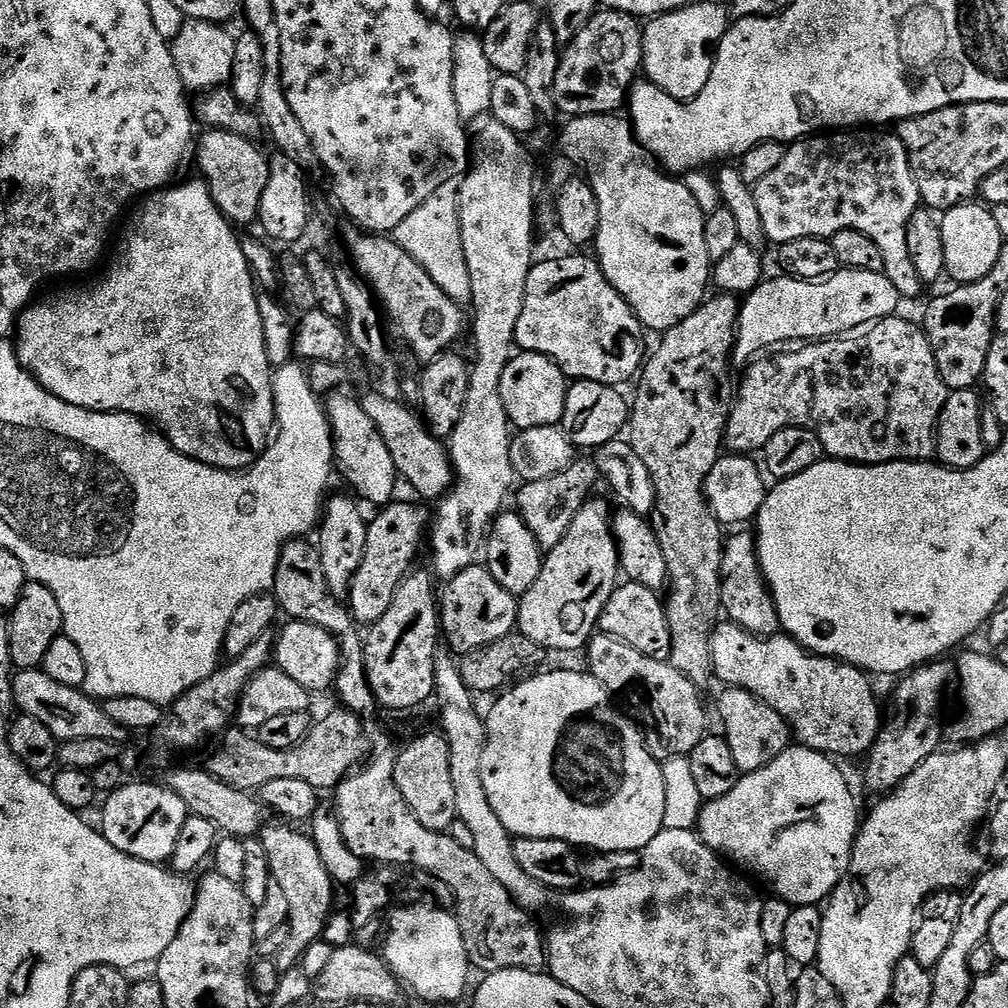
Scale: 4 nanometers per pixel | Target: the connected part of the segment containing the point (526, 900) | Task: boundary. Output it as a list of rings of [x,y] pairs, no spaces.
[[[437,655],[434,666],[435,703],[440,703],[440,724],[442,735],[450,746],[450,774],[454,781],[454,798],[458,801],[456,819],[468,831],[467,839],[474,854],[482,861],[482,866],[490,870],[490,875],[506,886],[510,898],[520,908],[530,914],[537,914],[548,904],[550,889],[542,882],[530,878],[522,866],[518,866],[514,837],[502,826],[498,814],[490,806],[490,798],[482,786],[482,758],[488,741],[488,730],[485,721],[476,713],[473,692],[462,682],[459,663],[451,655]]]

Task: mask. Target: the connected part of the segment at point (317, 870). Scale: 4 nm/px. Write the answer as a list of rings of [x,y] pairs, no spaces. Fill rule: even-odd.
[[[288,822],[265,823],[259,840],[266,850],[266,858],[270,862],[272,882],[278,883],[279,888],[287,899],[289,907],[289,942],[279,950],[274,961],[277,970],[281,974],[287,974],[292,967],[297,967],[307,948],[319,941],[324,935],[324,928],[328,925],[328,918],[334,911],[332,903],[336,900],[337,885],[332,875],[322,866],[318,846],[312,840],[311,835],[299,832],[299,827]]]

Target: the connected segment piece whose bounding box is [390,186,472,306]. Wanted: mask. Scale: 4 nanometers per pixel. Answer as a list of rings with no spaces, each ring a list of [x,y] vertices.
[[[445,186],[439,188],[434,194],[430,194],[430,198],[426,198],[426,202],[418,206],[418,210],[410,213],[404,221],[398,222],[398,226],[390,236],[398,242],[398,246],[402,246],[402,250],[406,250],[406,254],[410,254],[410,258],[414,258],[414,262],[418,262],[418,266],[422,266],[422,270],[426,270],[426,274],[430,274],[430,278],[434,278],[434,282],[438,282],[438,288],[449,298],[461,306],[471,301],[472,283],[470,270],[466,266],[466,254],[462,246],[462,230],[460,229],[460,197],[455,187]]]

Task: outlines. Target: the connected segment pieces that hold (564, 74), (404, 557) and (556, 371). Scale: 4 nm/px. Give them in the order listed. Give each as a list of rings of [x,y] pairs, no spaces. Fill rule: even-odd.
[[[597,11],[573,40],[567,41],[554,82],[556,111],[565,117],[607,116],[624,108],[630,89],[637,83],[644,58],[642,24],[635,16]]]
[[[393,502],[381,507],[376,517],[371,517],[366,534],[366,550],[362,554],[362,566],[354,574],[352,585],[346,597],[347,607],[352,619],[360,626],[371,626],[390,610],[396,597],[396,591],[405,576],[413,571],[416,551],[420,543],[425,543],[426,533],[430,528],[430,512],[419,503],[399,504]],[[417,504],[417,505],[416,505]]]
[[[517,351],[506,370],[502,370],[500,387],[502,406],[506,406],[509,425],[516,430],[559,425],[569,383],[569,377],[550,358],[537,352]]]

